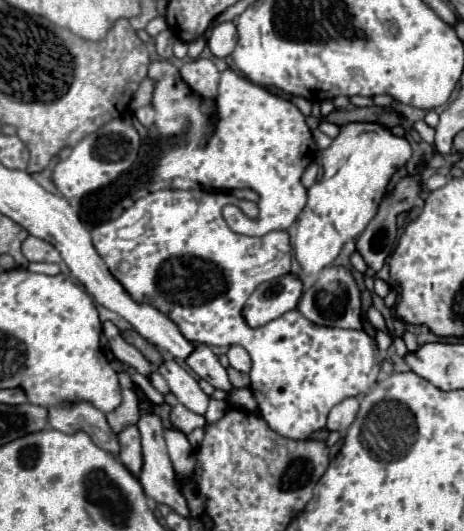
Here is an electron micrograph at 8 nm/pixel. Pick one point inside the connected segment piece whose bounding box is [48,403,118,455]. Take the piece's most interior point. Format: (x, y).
(83, 417)

